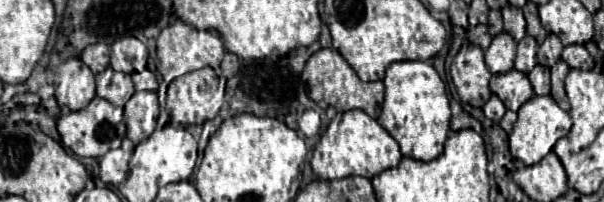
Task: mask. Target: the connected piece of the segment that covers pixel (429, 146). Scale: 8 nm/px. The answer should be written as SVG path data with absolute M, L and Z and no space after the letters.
M393 62L387 72L385 72L385 100L381 106L381 116L377 122L397 140L403 156L415 158L415 160L435 160L443 152L443 142L449 132L449 118L451 118L451 108L449 108L449 98L445 94L445 84L435 72L435 68L429 62Z

